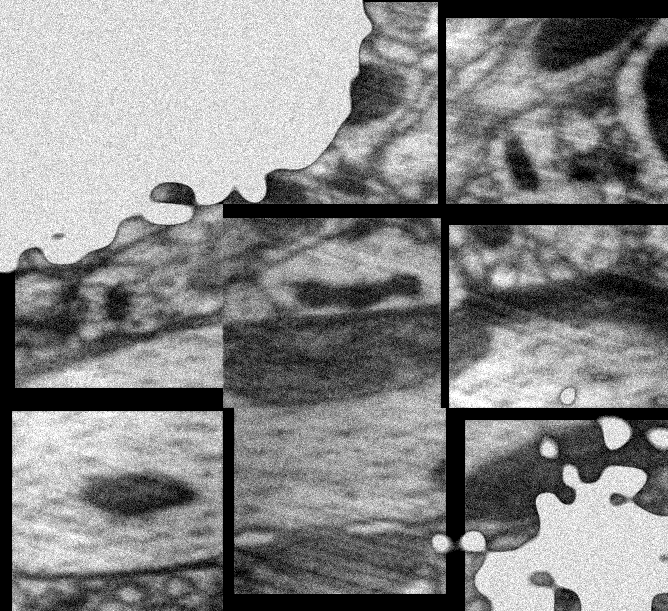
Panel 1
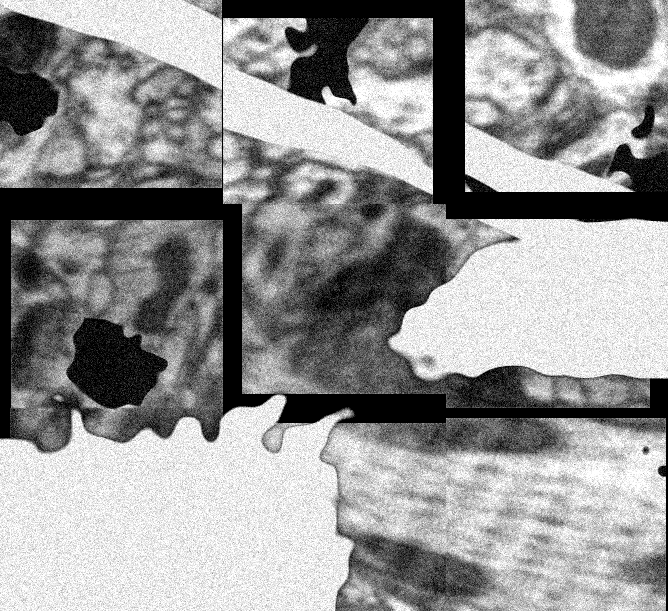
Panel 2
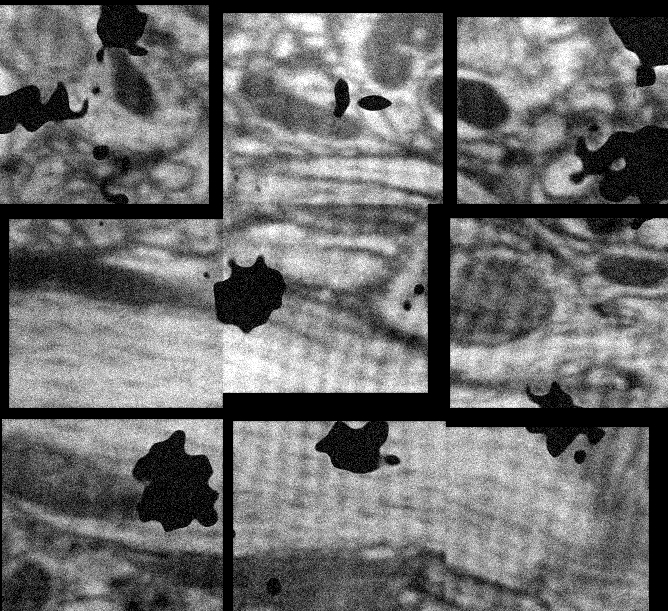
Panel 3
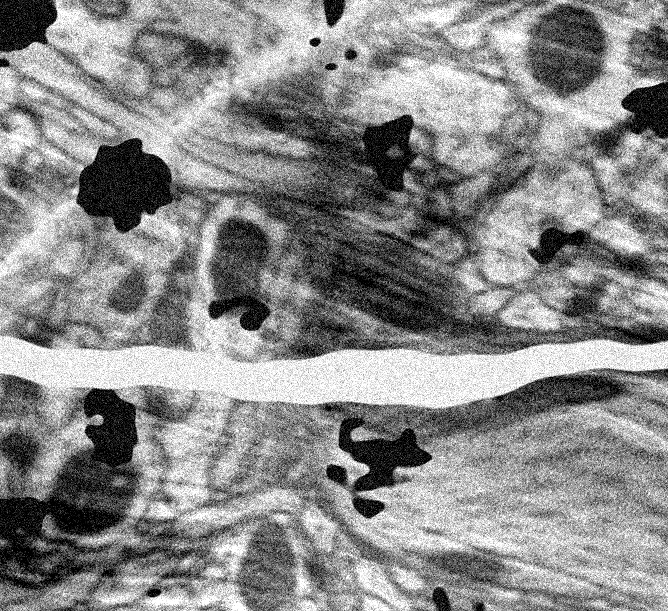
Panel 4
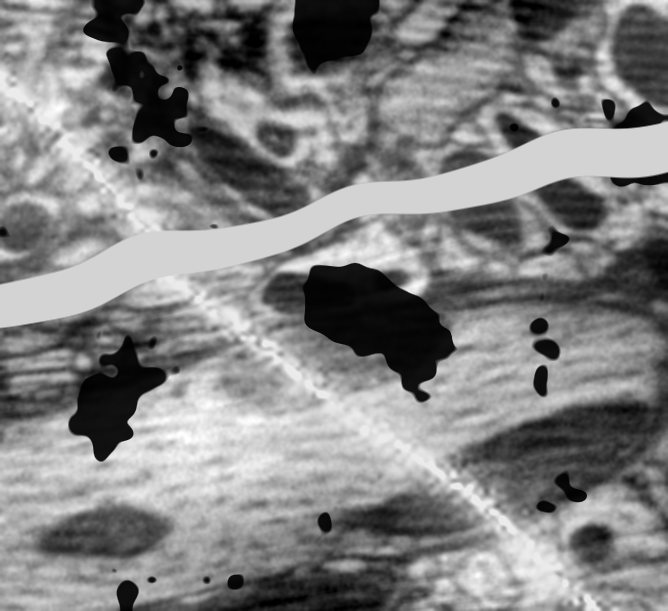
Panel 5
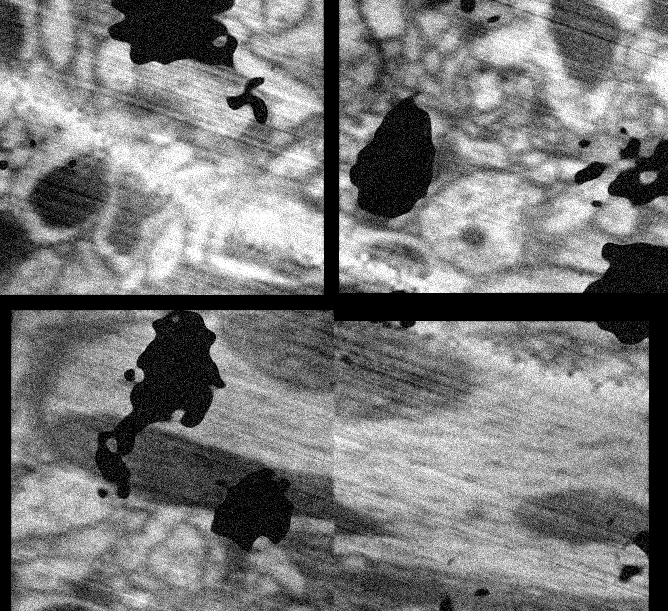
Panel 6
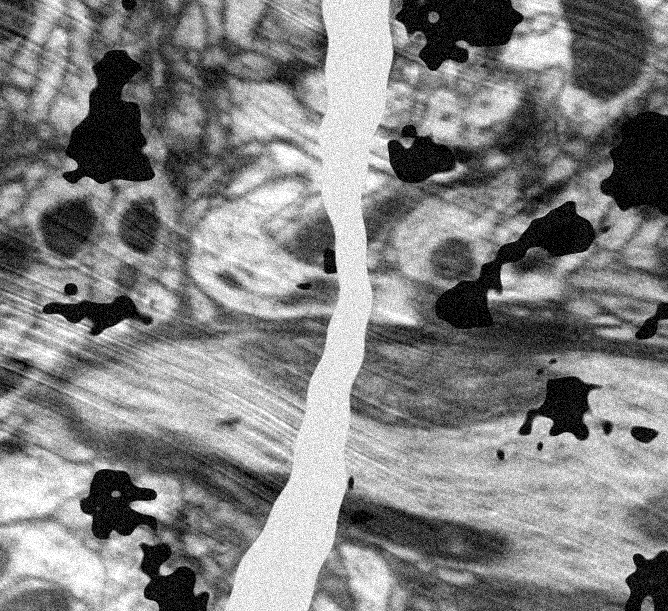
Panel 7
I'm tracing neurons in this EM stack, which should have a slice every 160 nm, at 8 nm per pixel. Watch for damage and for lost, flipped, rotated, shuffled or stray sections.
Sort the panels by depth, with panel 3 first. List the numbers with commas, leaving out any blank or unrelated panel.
3, 1, 5, 6, 7, 2, 4

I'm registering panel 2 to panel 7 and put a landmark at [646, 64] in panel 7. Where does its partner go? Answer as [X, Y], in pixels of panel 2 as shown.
[649, 31]

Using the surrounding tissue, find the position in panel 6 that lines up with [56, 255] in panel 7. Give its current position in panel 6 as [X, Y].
[47, 231]

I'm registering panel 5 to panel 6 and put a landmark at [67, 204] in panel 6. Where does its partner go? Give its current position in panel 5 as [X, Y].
[590, 219]

